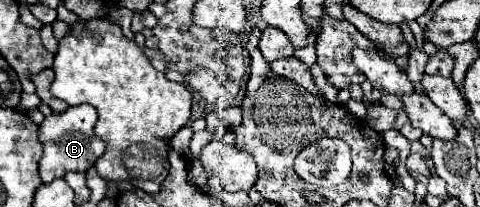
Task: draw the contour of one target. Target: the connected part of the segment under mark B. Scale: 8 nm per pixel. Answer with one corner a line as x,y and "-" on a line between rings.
91,105
69,107
63,113
53,113
39,125
39,139
43,143
43,157
39,161
39,175
43,183
63,177
67,171
87,171
105,153
105,143
93,135
97,123
97,109

